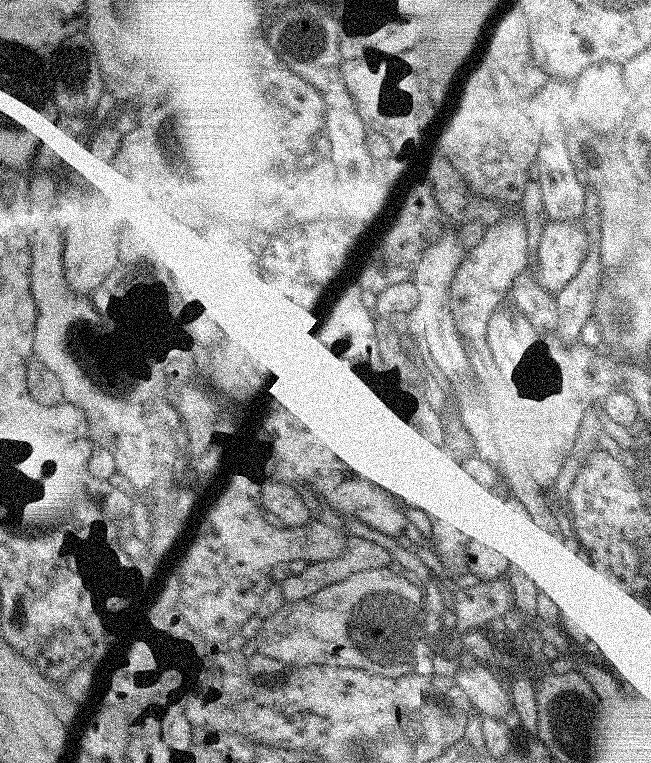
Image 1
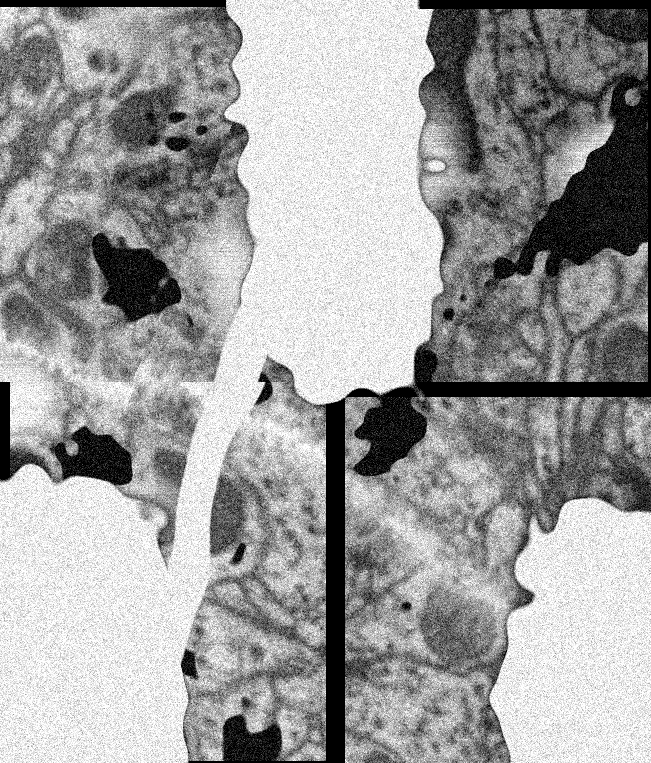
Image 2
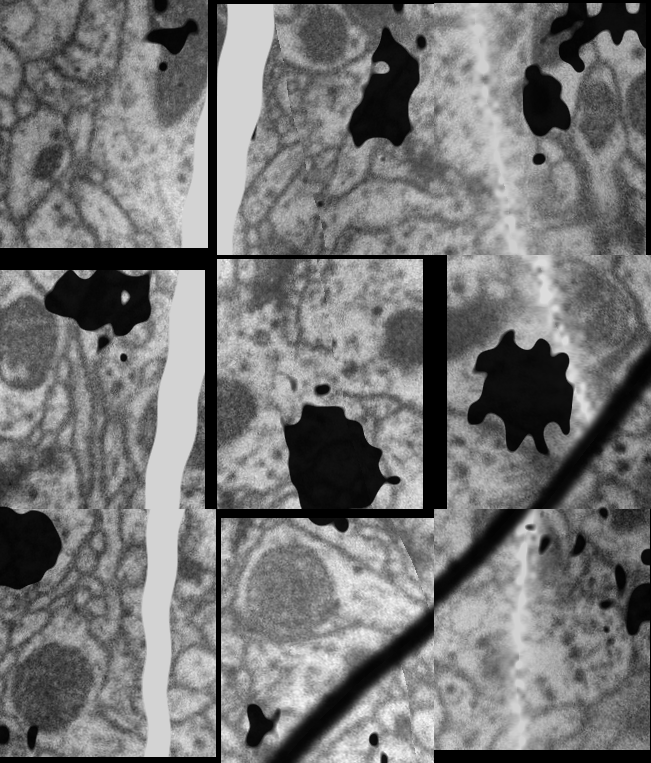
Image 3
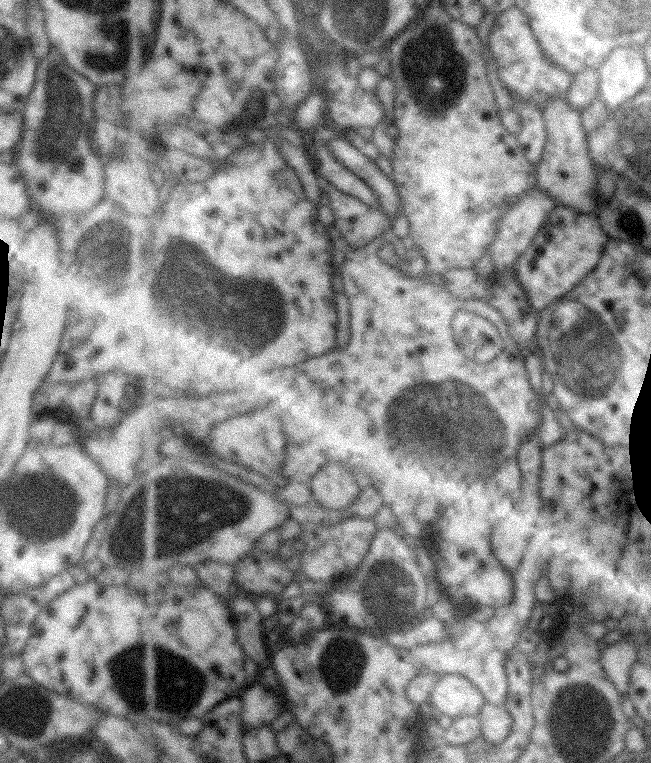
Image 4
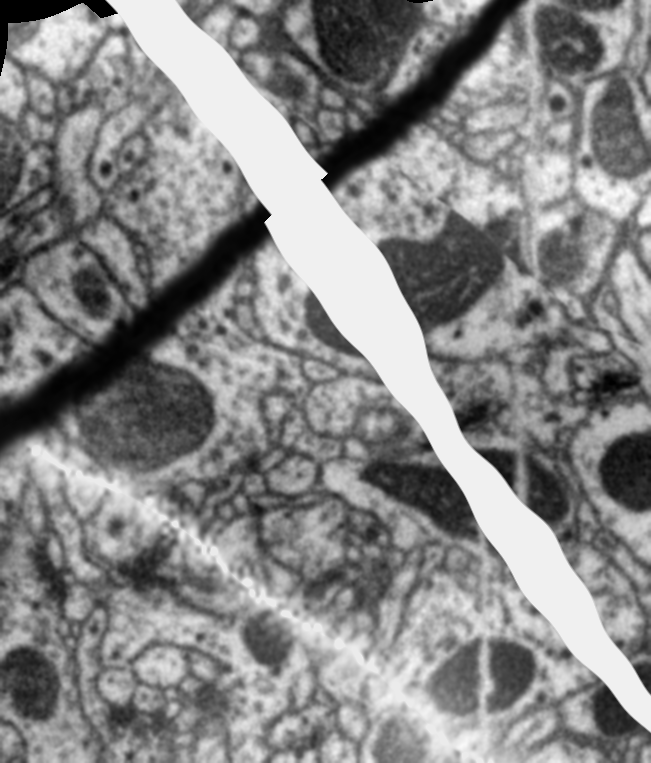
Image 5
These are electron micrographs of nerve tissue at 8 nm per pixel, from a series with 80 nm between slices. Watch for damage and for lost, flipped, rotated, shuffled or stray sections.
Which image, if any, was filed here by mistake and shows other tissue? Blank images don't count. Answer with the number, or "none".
none

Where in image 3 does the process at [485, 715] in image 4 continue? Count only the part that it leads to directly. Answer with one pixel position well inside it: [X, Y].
[173, 704]

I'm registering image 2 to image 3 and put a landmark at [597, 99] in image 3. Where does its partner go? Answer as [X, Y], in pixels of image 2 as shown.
[34, 63]

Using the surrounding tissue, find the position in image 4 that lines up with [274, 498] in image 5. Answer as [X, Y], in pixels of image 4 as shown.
[353, 512]

